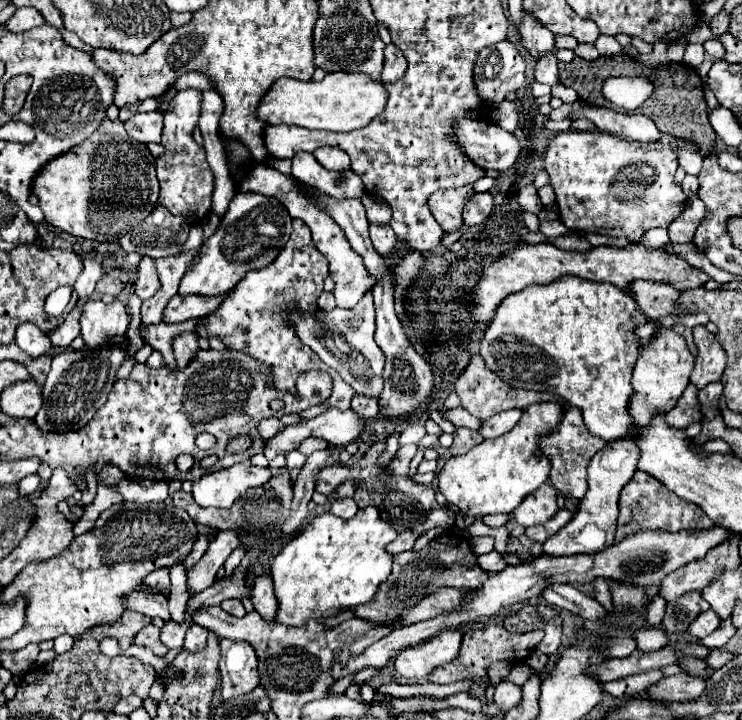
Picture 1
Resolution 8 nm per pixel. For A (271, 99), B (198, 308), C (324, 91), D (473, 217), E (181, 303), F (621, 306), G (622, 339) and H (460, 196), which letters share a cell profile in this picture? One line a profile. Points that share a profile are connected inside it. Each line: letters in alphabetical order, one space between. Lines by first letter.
A C
B E
D
F G
H

